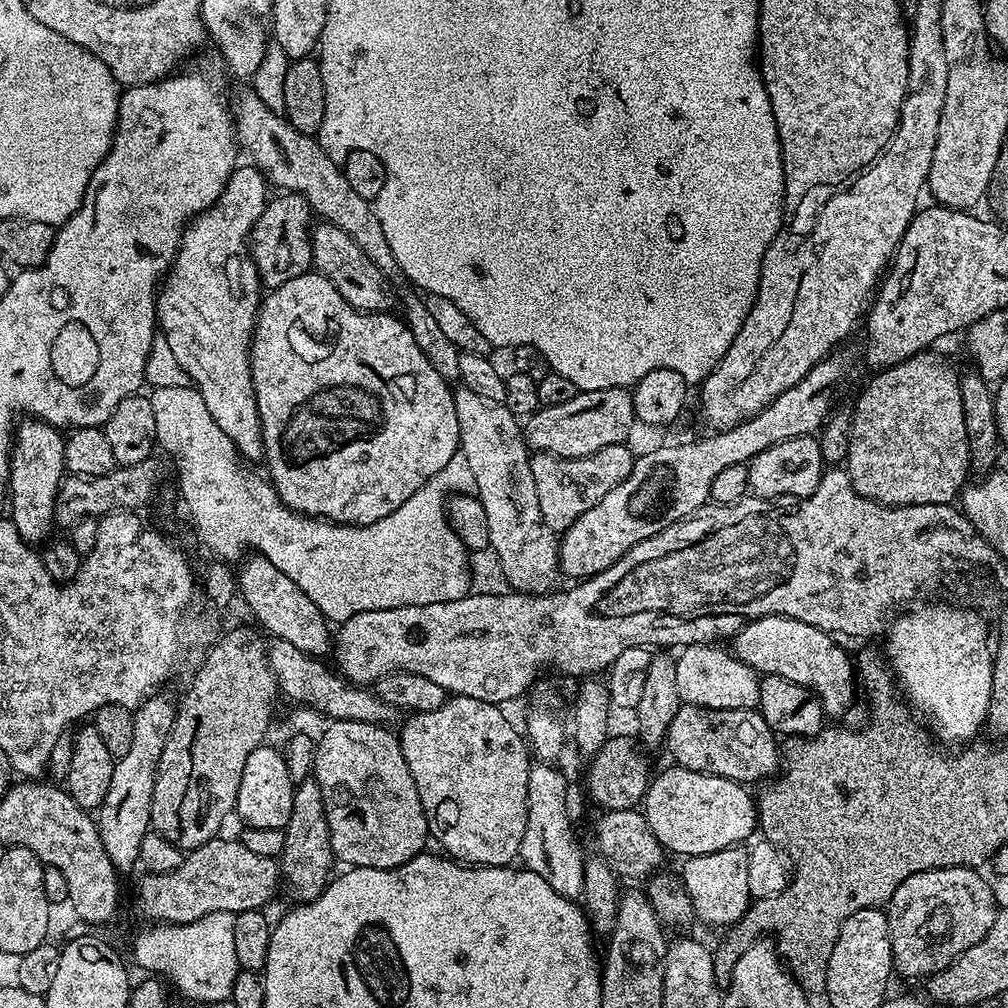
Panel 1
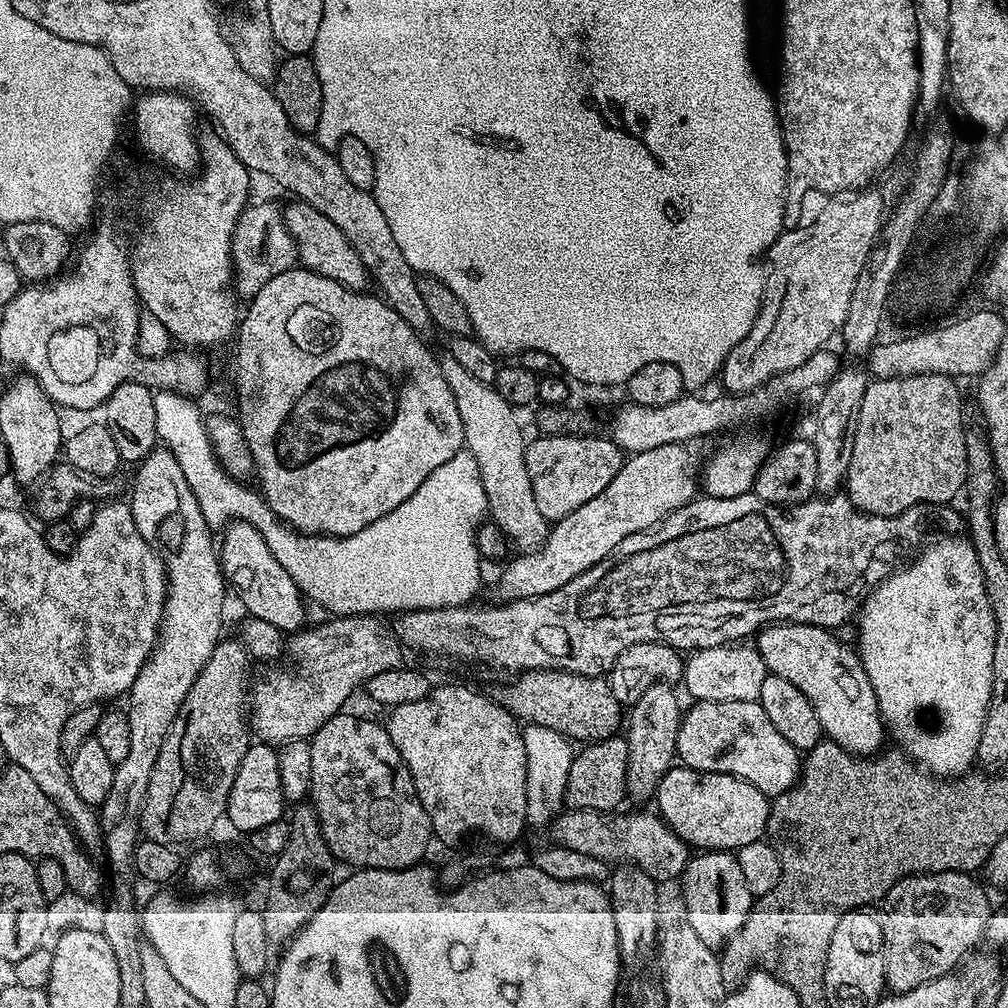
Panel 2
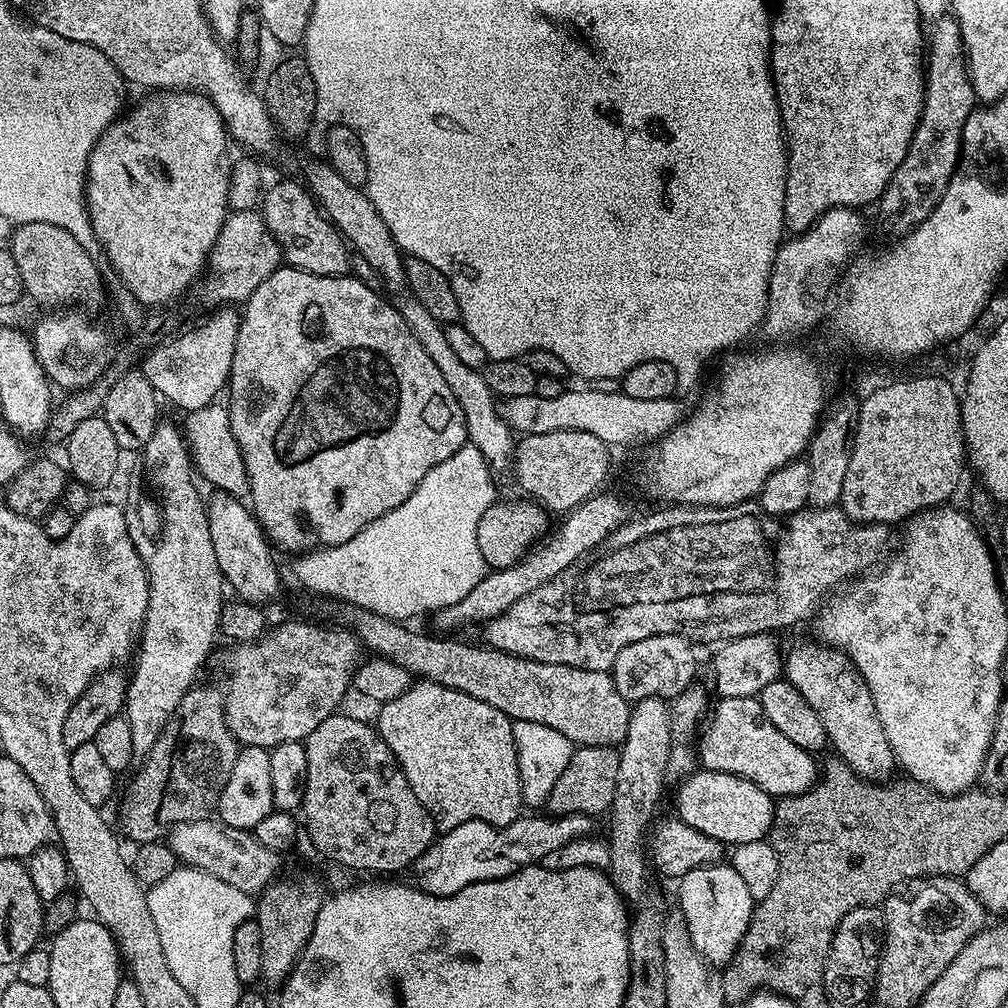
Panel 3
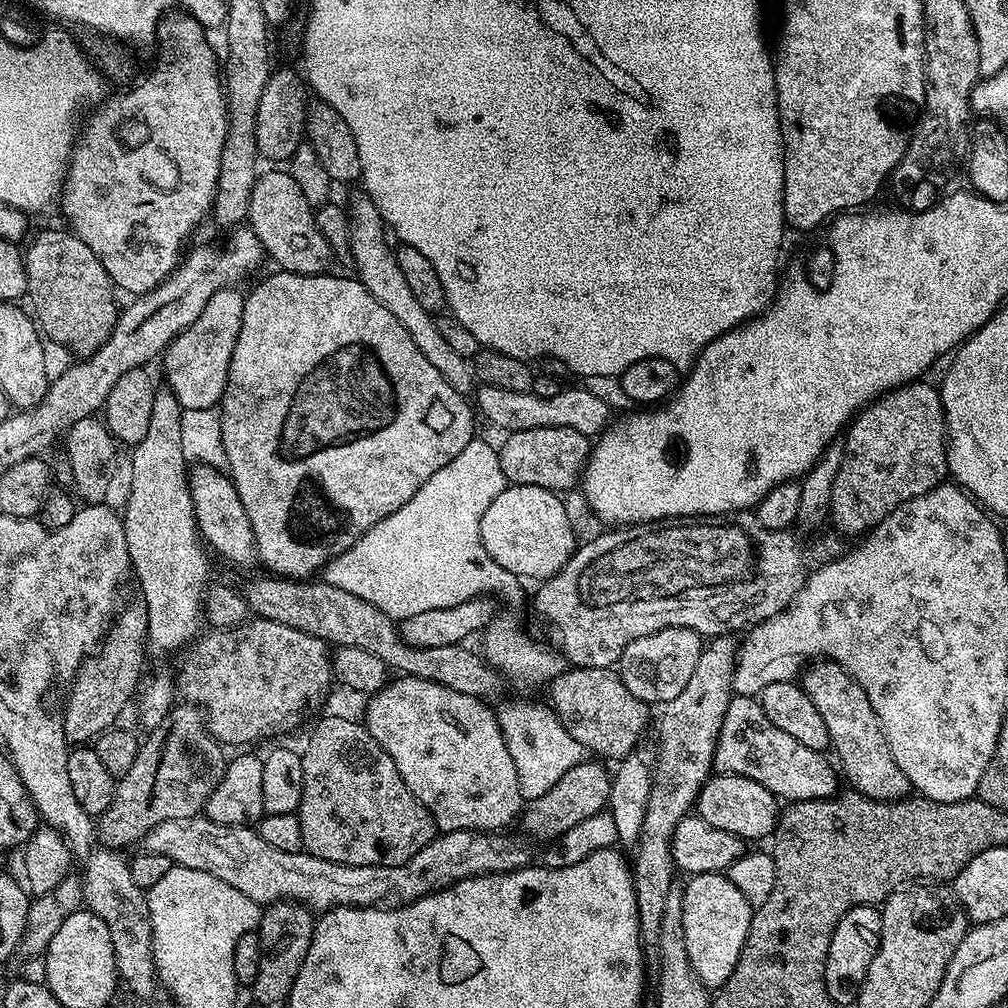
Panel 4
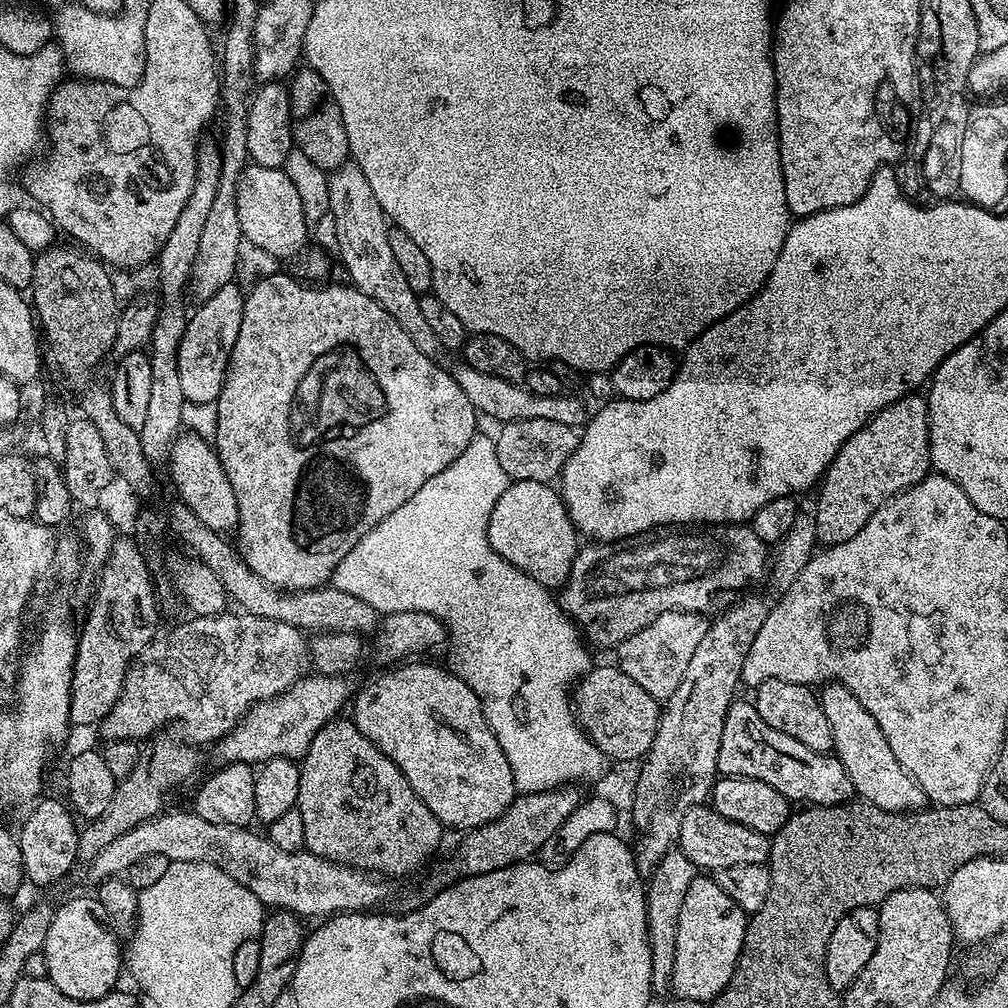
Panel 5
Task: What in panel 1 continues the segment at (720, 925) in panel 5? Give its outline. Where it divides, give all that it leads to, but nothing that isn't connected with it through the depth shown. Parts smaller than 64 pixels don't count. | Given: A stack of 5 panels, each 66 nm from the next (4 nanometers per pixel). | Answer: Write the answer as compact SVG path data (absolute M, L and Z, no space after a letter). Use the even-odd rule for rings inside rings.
M740 846L718 850L714 854L689 856L683 861L684 889L690 898L697 921L701 920L704 924L731 926L744 917L750 903L748 887L746 886L747 861L747 851Z

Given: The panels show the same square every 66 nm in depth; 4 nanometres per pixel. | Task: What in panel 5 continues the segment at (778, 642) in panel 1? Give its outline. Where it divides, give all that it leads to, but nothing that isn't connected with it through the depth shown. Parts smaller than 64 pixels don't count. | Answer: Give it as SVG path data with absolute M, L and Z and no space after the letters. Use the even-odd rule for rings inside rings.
M828 682L819 689L822 714L826 714L826 722L830 722L830 730L834 734L834 755L846 766L846 774L850 774L853 793L865 804L873 804L887 812L914 812L923 809L926 797L922 786L918 786L911 774L894 758L894 750L890 750L890 742L886 742L886 734L874 722L874 714L846 690L846 686Z

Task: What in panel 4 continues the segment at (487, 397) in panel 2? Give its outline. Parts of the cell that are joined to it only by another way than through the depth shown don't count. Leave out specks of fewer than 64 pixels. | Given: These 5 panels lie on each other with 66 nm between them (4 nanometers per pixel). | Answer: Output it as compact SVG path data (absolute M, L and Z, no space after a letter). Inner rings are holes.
M367 194L359 195L353 198L352 205L348 208L349 214L352 215L348 220L348 248L352 251L353 262L356 263L355 275L360 283L366 286L368 293L378 302L382 302L382 306L386 306L386 310L390 310L390 314L394 314L394 318L402 322L402 326L406 326L406 334L414 338L414 346L422 350L422 355L438 369L438 374L442 374L442 378L446 378L446 382L450 382L454 390L471 393L478 380L473 365L447 344L446 338L442 338L438 331L437 317L414 298L405 275L399 270L393 245L388 245L386 225L380 217L378 206L374 206Z

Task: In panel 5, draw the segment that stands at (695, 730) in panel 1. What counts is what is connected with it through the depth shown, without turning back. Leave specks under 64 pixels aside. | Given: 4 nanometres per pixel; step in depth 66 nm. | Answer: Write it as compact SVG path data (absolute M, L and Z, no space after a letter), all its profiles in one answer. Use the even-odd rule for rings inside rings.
M737 699L730 707L728 707L728 717L726 718L726 722L722 726L722 742L718 746L718 766L716 767L717 773L721 777L726 776L745 776L746 778L750 778L751 780L757 780L758 782L766 782L766 786L774 786L774 790L778 790L778 794L782 794L789 802L797 802L796 800L804 800L800 802L807 802L812 806L834 806L835 804L846 804L849 803L853 799L854 793L852 790L852 783L850 782L850 774L846 774L846 766L842 766L842 762L837 758L834 754L829 754L827 752L815 752L814 750L810 750L810 746L802 746L802 742L798 742L798 738L790 738L790 734L782 734L782 730L774 730L774 726L766 726L766 722L762 722L762 718L758 714L758 710L756 709L755 703L749 702L748 704L744 700Z

